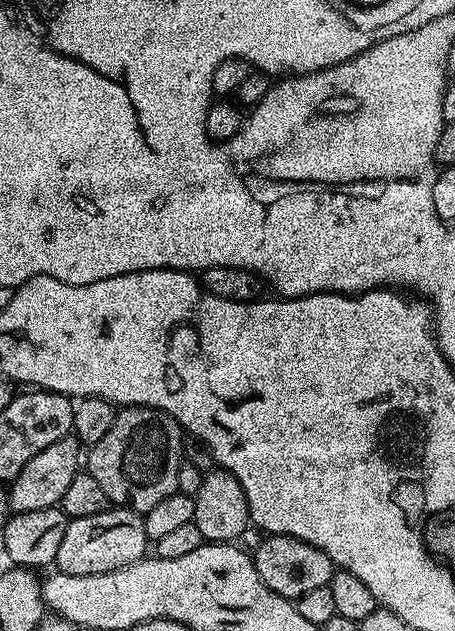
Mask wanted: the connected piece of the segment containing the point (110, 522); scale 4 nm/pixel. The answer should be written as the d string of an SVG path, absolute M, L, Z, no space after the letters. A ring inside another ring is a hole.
M110 506L105 512L90 514L90 518L78 518L69 520L66 526L66 534L62 534L62 542L58 546L54 564L59 571L75 576L86 574L106 574L119 568L125 568L131 564L137 564L139 560L145 559L146 551L150 548L150 541L144 529L144 517L139 512L132 512L128 508L117 508Z

